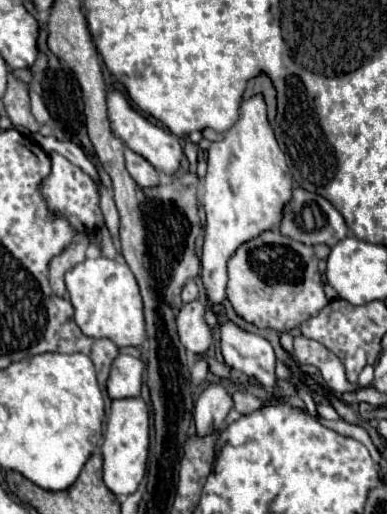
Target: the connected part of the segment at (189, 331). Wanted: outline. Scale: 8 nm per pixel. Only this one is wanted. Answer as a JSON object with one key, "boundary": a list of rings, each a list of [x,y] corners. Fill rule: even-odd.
{"boundary":[[[201,301],[183,303],[183,307],[177,313],[179,339],[187,351],[197,355],[203,355],[211,345],[211,329],[207,327],[203,313],[205,307]]]}

